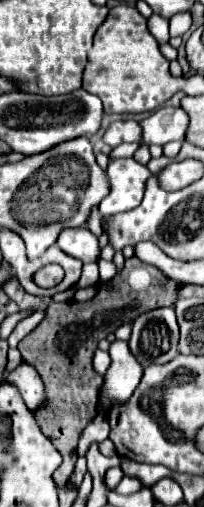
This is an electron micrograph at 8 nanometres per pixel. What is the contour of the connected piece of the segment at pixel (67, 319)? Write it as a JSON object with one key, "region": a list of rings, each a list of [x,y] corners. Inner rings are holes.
{"region":[[[127,258],[125,268],[119,276],[115,276],[107,284],[97,284],[97,296],[91,302],[51,302],[47,308],[45,320],[29,332],[19,342],[19,352],[25,362],[33,364],[35,370],[41,374],[45,384],[45,408],[39,408],[35,414],[37,426],[41,432],[51,440],[51,444],[63,456],[63,464],[55,470],[53,480],[57,486],[65,484],[73,472],[77,460],[77,442],[83,428],[95,418],[97,414],[97,398],[99,386],[103,384],[103,376],[99,376],[91,368],[91,356],[97,348],[97,342],[105,338],[111,330],[117,330],[123,322],[133,322],[139,314],[159,308],[159,306],[173,306],[177,284],[165,278],[157,268],[143,264],[141,260]],[[135,268],[145,268],[151,274],[151,284],[145,290],[131,290],[127,284],[127,276]]]}

